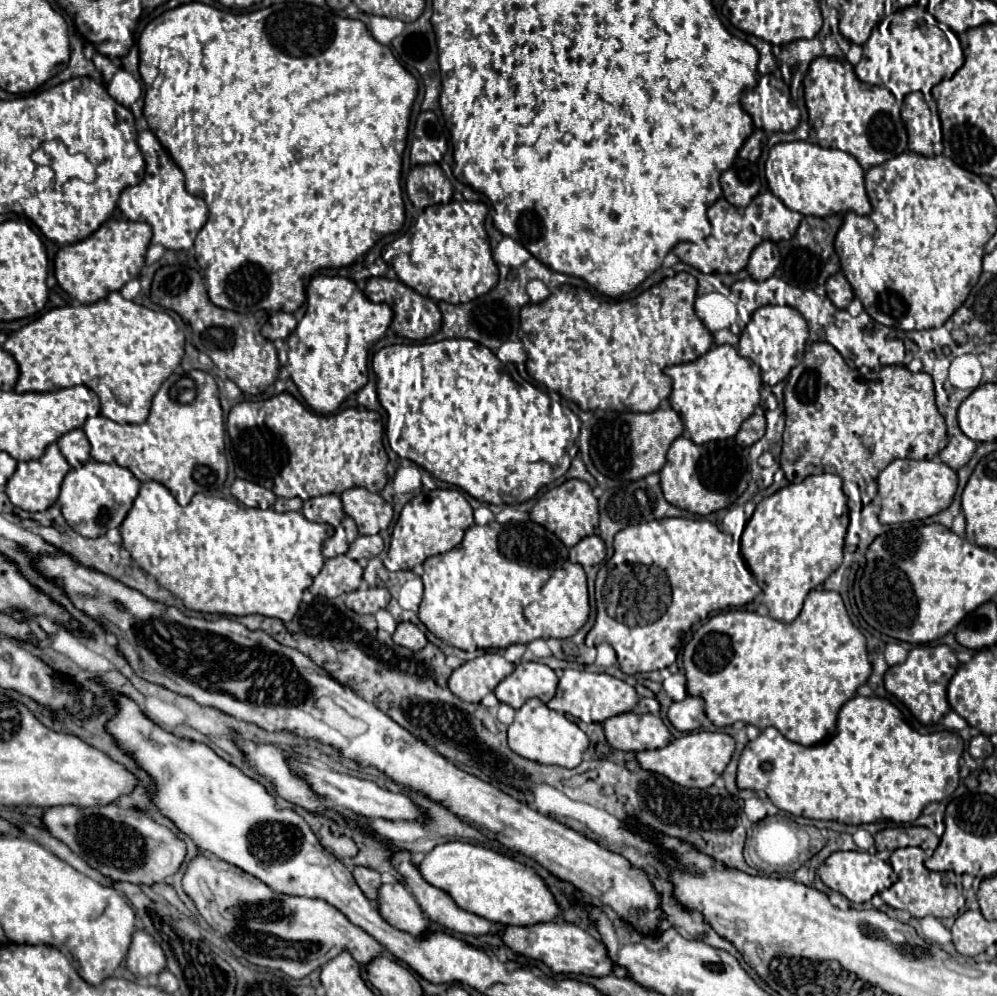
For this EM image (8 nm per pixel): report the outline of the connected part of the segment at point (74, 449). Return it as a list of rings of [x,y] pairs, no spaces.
[[[73,429],[65,435],[59,437],[57,441],[61,455],[67,459],[67,463],[71,467],[81,467],[83,463],[89,461],[89,453],[91,453],[91,445],[83,433],[83,429]]]

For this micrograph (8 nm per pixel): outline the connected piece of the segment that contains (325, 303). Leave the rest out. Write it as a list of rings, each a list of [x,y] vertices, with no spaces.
[[[323,274],[311,279],[305,317],[293,331],[297,345],[291,345],[285,367],[313,411],[333,413],[351,393],[365,387],[369,351],[385,335],[391,321],[391,307],[369,301],[351,279]]]

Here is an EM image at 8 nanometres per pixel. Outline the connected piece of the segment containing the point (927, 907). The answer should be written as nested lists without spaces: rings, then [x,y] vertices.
[[[906,847],[895,850],[889,858],[889,863],[898,875],[898,881],[889,889],[885,889],[881,893],[881,897],[887,905],[891,905],[895,909],[905,909],[917,919],[925,917],[925,915],[953,917],[965,905],[961,876],[949,871],[949,882],[947,882],[943,873],[935,873],[935,871],[929,871],[925,867],[925,859],[925,852],[920,847]]]

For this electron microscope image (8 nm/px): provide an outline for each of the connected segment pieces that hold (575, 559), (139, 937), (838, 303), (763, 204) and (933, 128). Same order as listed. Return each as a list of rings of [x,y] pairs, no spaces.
[[[589,535],[581,539],[570,551],[568,560],[572,563],[579,563],[583,567],[599,565],[605,561],[605,543],[599,535]]]
[[[139,929],[133,933],[125,963],[135,977],[147,977],[165,969],[165,955],[161,945],[153,937],[147,931]]]
[[[835,273],[827,279],[827,297],[839,309],[845,309],[849,305],[849,301],[853,299],[853,289],[843,273]]]
[[[759,193],[743,211],[745,219],[751,223],[755,233],[769,241],[791,239],[799,221],[803,219],[801,213],[785,207],[773,193]]]
[[[932,90],[931,96],[923,98],[923,95],[921,92],[908,94],[905,98],[907,108],[901,109],[901,117],[908,134],[908,148],[919,155],[935,157],[943,154],[944,148],[941,121]]]

